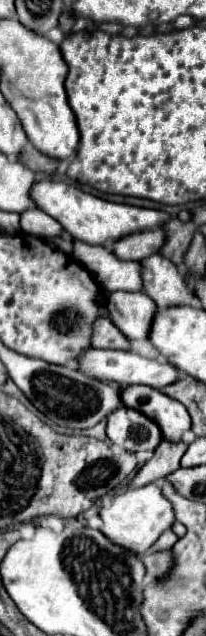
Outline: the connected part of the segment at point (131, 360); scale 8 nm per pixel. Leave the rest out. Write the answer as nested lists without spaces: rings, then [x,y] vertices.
[[[90,348],[88,352],[84,352],[78,368],[82,372],[88,372],[96,380],[116,382],[116,384],[122,384],[122,386],[144,384],[144,386],[152,386],[152,388],[164,388],[168,384],[174,384],[180,378],[178,370],[172,364],[158,362],[158,360],[152,360],[152,358],[144,358],[140,354],[124,352],[124,350],[96,350],[96,348]]]

